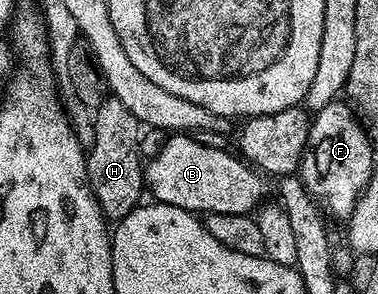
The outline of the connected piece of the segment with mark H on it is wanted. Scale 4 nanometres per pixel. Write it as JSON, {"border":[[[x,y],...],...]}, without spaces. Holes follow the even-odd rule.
{"border":[[[106,98],[97,105],[93,116],[93,149],[88,149],[85,169],[93,196],[105,215],[106,221],[116,222],[125,217],[143,200],[145,173],[143,171],[143,126],[123,106],[123,102]],[[142,156],[142,160],[141,160]],[[142,192],[142,196],[141,196]]]}

